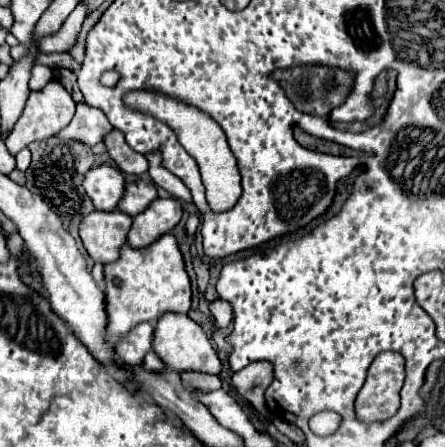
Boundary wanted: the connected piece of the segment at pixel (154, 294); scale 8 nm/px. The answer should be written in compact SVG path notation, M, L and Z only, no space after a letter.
M172 234L160 236L154 244L146 248L130 248L122 246L120 248L120 258L116 262L110 262L104 266L104 282L106 282L106 316L110 316L110 336L118 338L132 330L140 322L156 322L156 318L164 312L188 312L190 302L192 302L192 292L190 292L190 280L184 270L184 260L178 250L176 238Z

